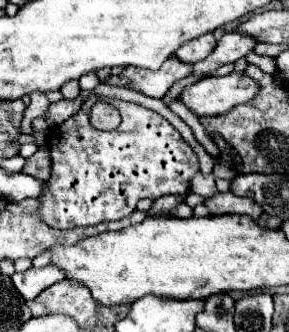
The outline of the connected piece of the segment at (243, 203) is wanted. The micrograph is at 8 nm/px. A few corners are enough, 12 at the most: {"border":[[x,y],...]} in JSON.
{"border":[[215,194],[203,204],[213,216],[245,214],[257,220],[259,204],[235,194]]}

